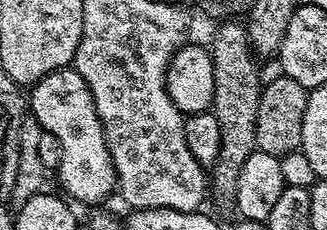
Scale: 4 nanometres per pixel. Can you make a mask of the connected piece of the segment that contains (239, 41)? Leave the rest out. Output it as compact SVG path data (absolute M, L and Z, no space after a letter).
M226 19L214 33L214 42L208 45L214 64L214 103L212 112L220 123L220 155L208 169L208 201L222 213L233 214L236 209L236 182L248 155L258 148L256 143L256 111L260 107L260 95L264 84L258 78L258 65L250 47L245 24Z

